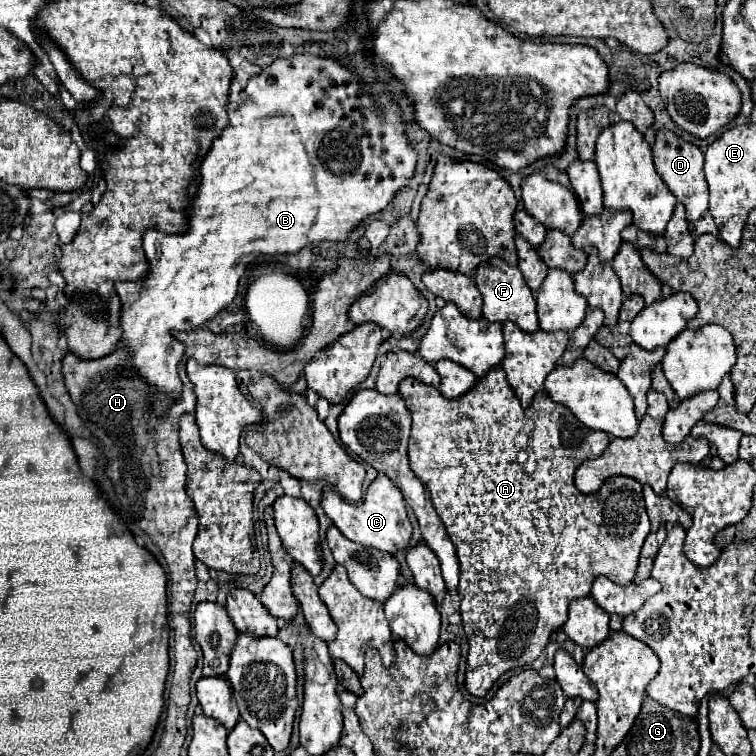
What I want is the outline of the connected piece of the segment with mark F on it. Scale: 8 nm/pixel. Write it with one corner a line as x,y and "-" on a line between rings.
491,258
489,262
481,264
475,270
475,284
483,296
483,316
489,322
515,322
519,328
527,332
535,332
537,324
537,310
535,310
535,296
533,290
527,286
521,270
517,266
509,266
501,258

